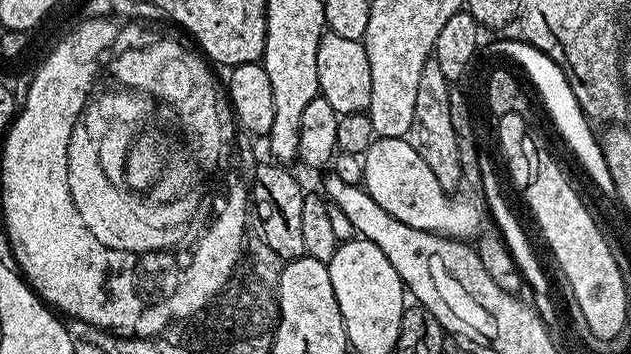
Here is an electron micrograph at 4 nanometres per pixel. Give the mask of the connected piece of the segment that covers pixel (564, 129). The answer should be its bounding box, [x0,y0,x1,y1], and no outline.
[507,39,614,195]

